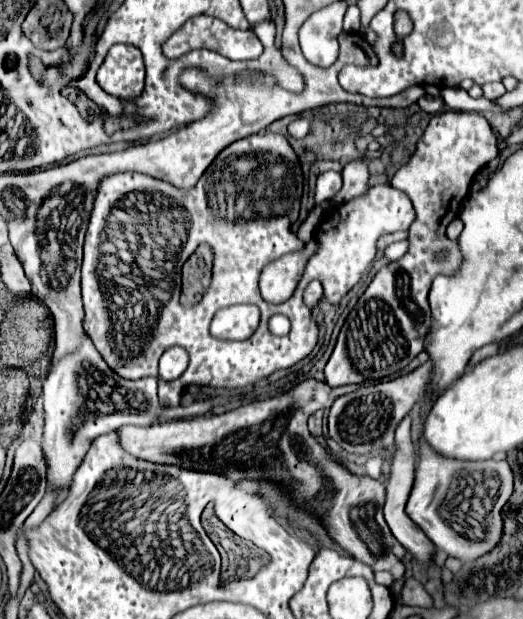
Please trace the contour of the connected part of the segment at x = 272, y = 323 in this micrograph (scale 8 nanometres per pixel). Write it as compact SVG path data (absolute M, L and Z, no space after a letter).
M275 314L269 320L269 332L275 336L285 336L289 332L289 318L283 314Z

